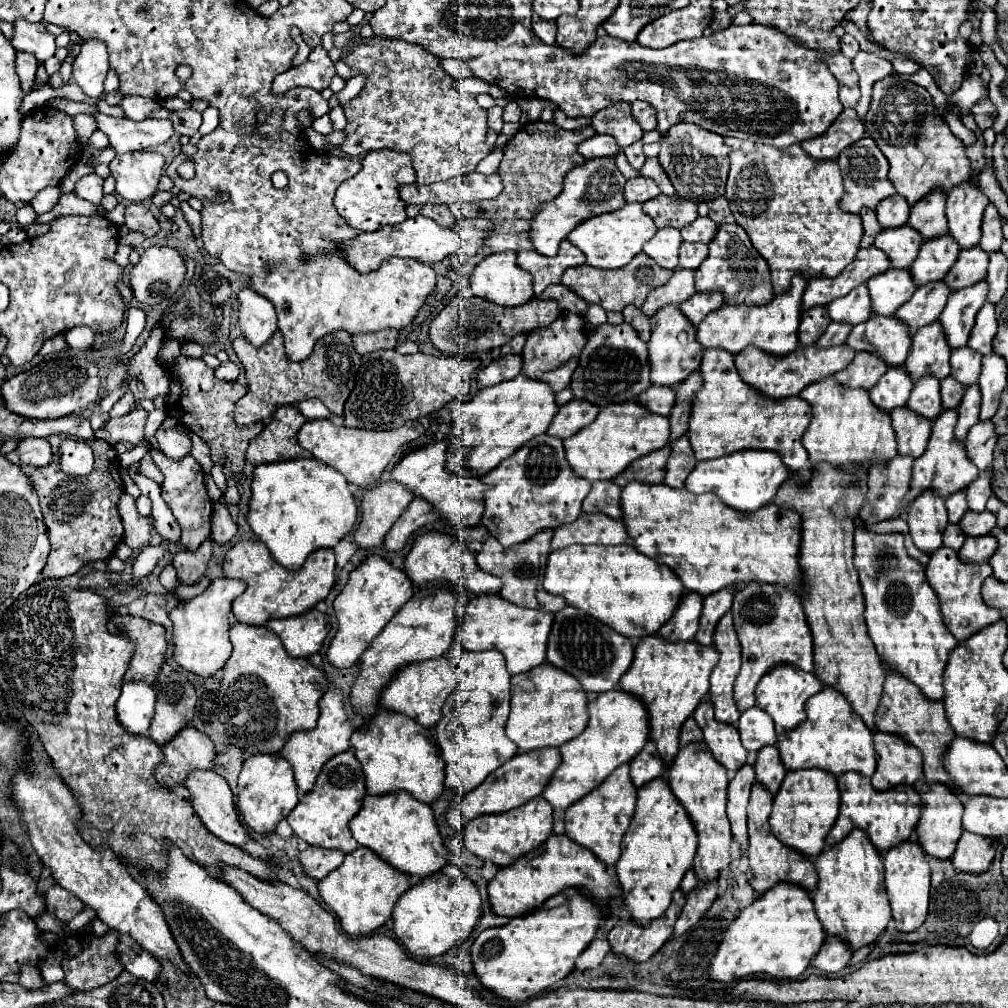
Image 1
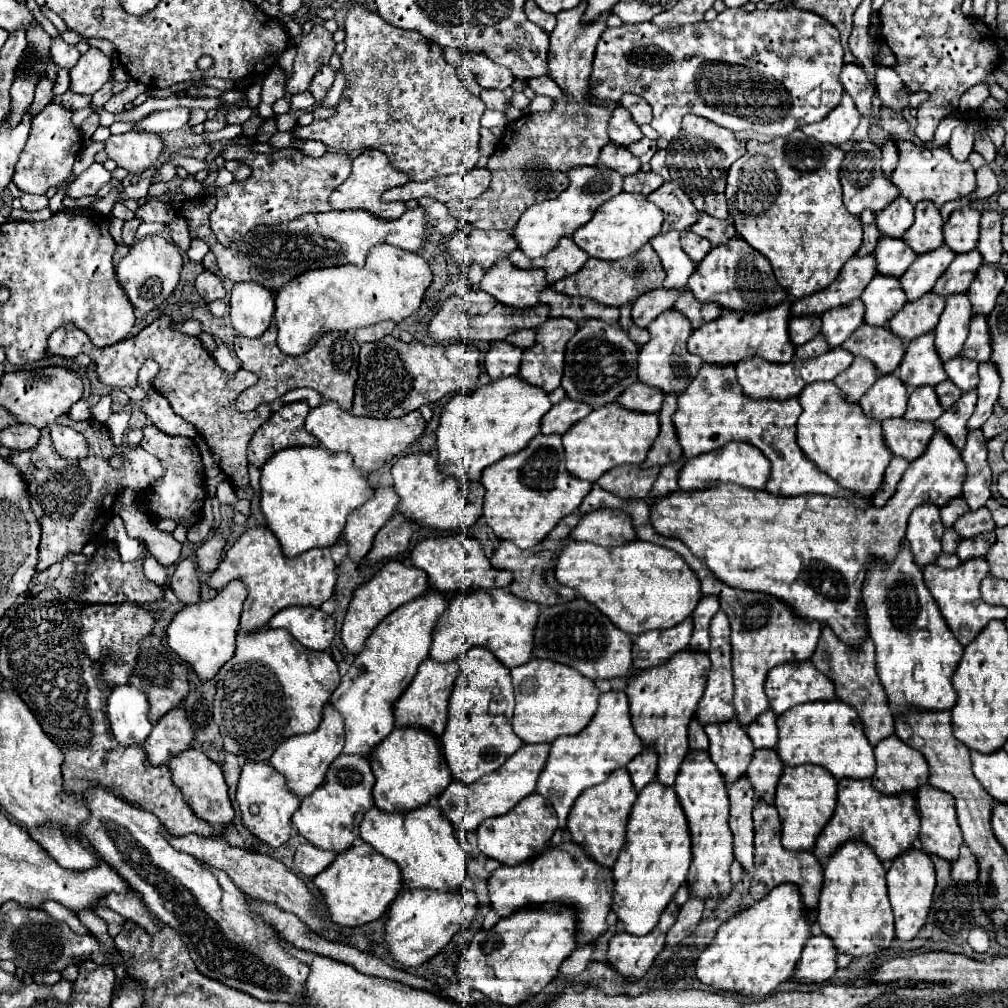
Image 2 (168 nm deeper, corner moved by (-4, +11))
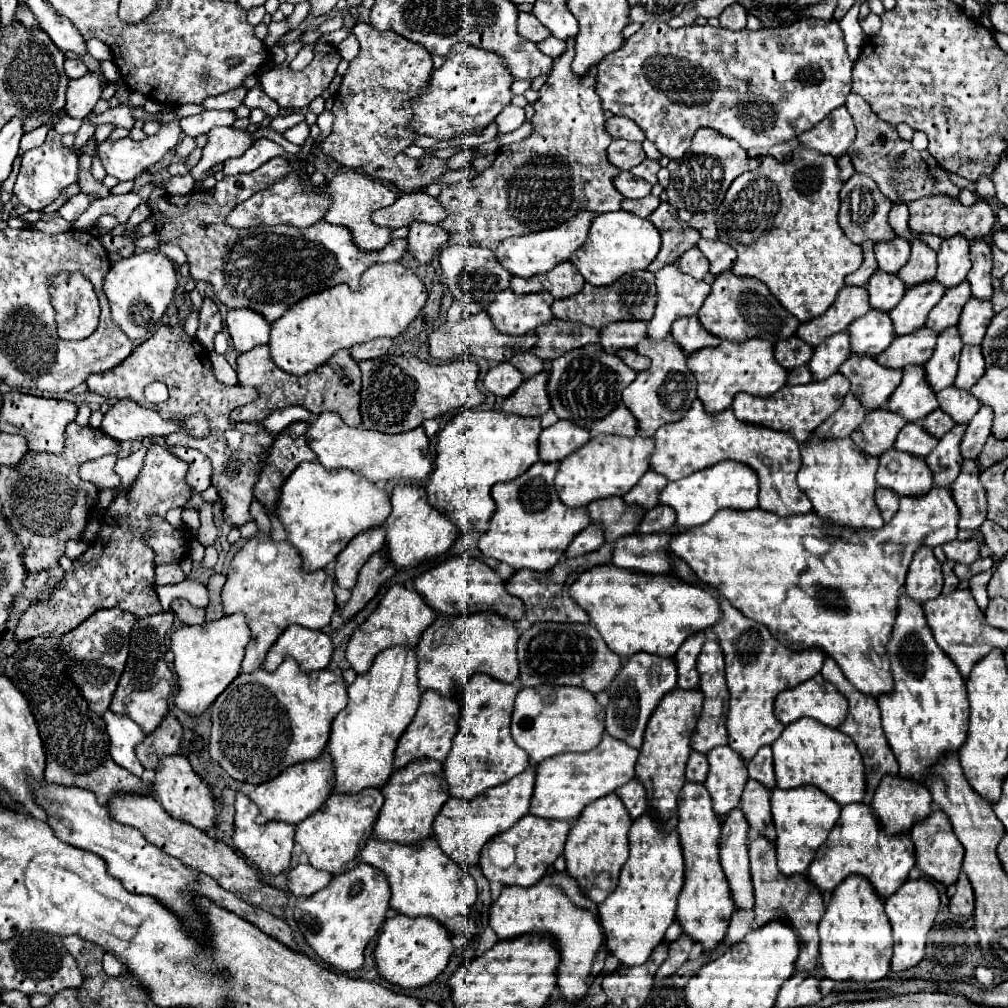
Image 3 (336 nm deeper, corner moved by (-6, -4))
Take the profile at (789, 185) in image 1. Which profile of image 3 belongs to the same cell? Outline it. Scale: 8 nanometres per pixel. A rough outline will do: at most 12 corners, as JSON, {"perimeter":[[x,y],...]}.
{"perimeter":[[835,157],[731,183],[717,239],[801,323],[861,267]]}

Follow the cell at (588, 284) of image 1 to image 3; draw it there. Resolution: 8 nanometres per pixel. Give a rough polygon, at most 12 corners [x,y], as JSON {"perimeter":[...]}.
{"perimeter":[[623,275],[559,299],[555,319],[601,329],[611,321],[649,321],[655,275]]}

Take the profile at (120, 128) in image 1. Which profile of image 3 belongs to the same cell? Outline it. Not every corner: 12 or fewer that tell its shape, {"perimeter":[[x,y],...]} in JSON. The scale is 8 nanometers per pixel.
{"perimeter":[[205,111],[185,117],[181,129],[189,137],[209,133],[217,125],[233,125],[233,111]]}

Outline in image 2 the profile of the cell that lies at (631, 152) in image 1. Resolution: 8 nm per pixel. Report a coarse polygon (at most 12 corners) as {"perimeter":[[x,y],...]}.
{"perimeter":[[649,138],[633,142],[631,150],[641,162],[653,158],[657,144]]}

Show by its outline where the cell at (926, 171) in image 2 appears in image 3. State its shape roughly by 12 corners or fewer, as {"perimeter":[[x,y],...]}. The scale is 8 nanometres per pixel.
{"perimeter":[[947,195],[909,203],[909,229],[941,239],[985,239],[991,205],[963,207]]}

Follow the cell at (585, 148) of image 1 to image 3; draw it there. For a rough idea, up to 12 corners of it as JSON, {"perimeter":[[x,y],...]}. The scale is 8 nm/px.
{"perimeter":[[621,171],[615,187],[627,199],[651,193],[651,183]]}

